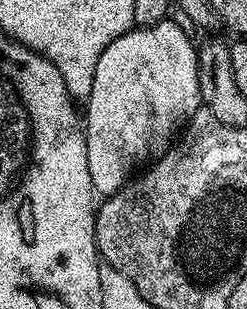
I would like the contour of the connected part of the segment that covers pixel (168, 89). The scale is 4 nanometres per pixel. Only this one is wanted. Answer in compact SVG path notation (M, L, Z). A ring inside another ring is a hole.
M167 19L159 25L135 27L129 33L120 35L108 43L100 55L100 63L96 63L92 95L84 102L88 171L92 175L95 194L109 195L124 188L131 180L130 172L137 165L145 166L151 159L161 157L170 148L179 130L190 120L190 116L202 105L198 82L198 50L195 42L190 42L189 35L180 26L173 25L172 21Z

